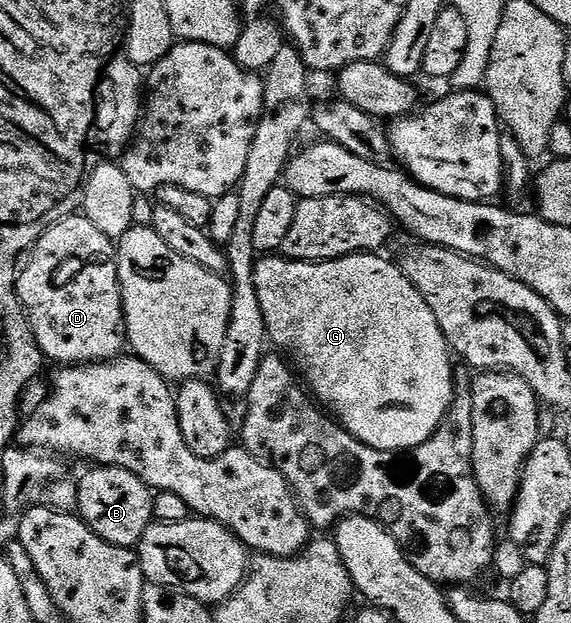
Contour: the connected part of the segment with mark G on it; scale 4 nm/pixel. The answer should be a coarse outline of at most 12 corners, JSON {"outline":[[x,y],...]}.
{"outline":[[257,260],[267,340],[362,443],[452,405],[434,311],[395,260]]}

